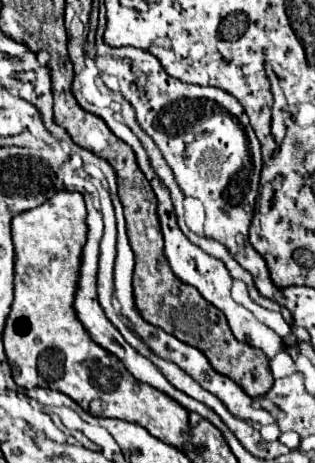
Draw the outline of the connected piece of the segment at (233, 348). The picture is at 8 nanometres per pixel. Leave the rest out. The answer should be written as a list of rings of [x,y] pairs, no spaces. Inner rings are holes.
[[[98,115],[96,117],[56,117],[56,123],[60,123],[72,135],[74,143],[110,161],[110,165],[118,173],[118,195],[124,205],[128,237],[136,255],[134,299],[142,317],[148,323],[172,333],[180,341],[204,351],[212,367],[218,373],[230,377],[234,383],[238,383],[250,397],[266,395],[274,385],[274,377],[268,367],[268,357],[260,349],[238,341],[228,327],[226,315],[220,309],[216,309],[212,303],[204,301],[196,289],[182,289],[178,277],[172,273],[168,259],[164,257],[164,235],[160,233],[158,201],[156,201],[156,195],[152,193],[152,187],[148,185],[148,179],[136,165],[136,155],[132,153],[132,147],[120,141],[108,129],[104,119],[100,119]]]

